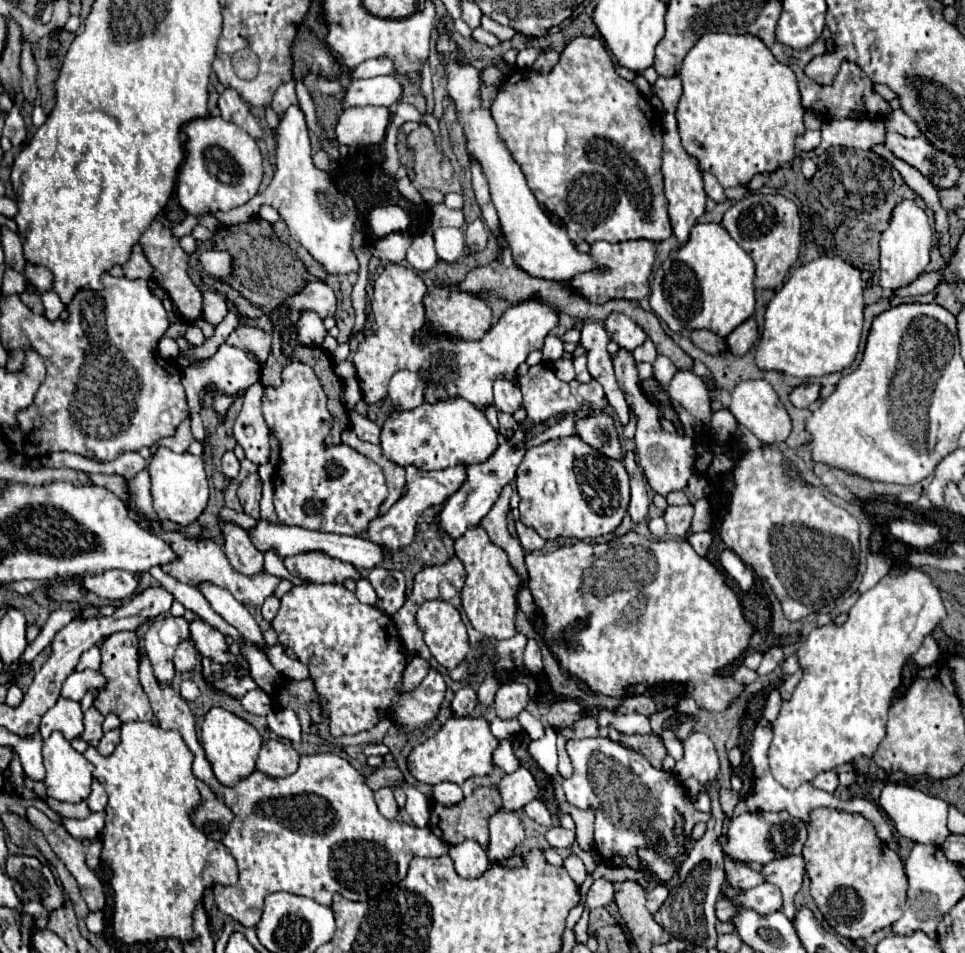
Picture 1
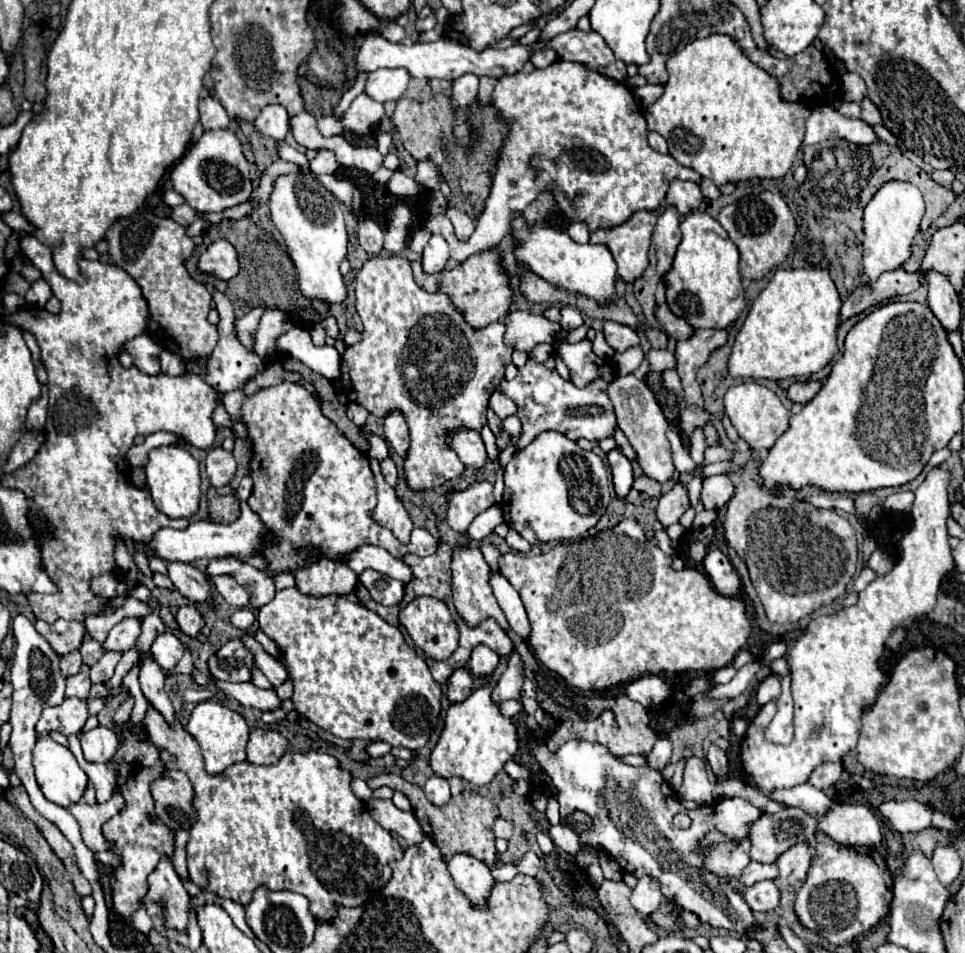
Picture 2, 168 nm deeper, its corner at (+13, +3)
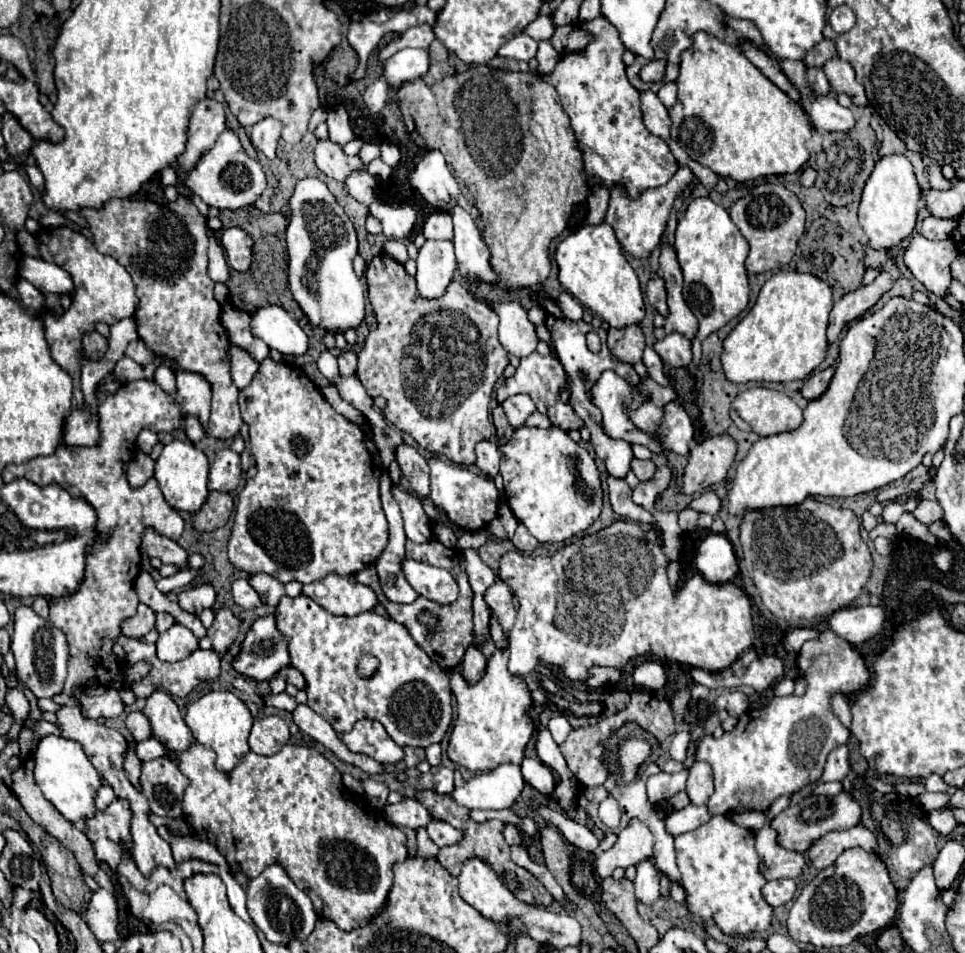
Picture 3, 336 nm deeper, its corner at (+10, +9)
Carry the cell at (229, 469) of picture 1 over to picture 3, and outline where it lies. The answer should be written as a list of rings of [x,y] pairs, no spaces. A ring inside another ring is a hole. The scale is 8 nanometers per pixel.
[[[230,448],[218,450],[210,468],[210,490],[232,492],[240,482],[240,474],[240,454]]]

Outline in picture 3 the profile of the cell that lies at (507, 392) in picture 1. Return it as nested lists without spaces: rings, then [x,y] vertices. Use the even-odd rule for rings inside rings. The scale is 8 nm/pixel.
[[[516,394],[516,396],[510,396],[502,402],[502,408],[508,416],[508,422],[512,424],[512,428],[518,428],[526,422],[526,418],[536,410],[534,408],[534,402],[530,400],[530,396],[526,394]]]

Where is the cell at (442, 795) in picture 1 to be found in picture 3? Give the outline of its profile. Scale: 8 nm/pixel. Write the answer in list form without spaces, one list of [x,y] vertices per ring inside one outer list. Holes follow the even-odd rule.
[[[440,766],[440,768],[436,770],[432,782],[434,782],[434,790],[436,790],[438,794],[450,794],[450,792],[454,790],[454,772],[452,772],[452,768]]]

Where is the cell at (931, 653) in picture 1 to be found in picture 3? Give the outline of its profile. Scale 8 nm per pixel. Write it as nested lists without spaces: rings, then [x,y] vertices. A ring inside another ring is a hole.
[[[848,606],[830,616],[830,628],[852,644],[862,644],[884,630],[884,606]]]

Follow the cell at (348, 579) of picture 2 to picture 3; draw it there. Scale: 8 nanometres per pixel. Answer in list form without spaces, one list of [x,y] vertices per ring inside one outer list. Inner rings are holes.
[[[336,572],[328,574],[326,578],[306,584],[304,586],[304,594],[310,596],[312,600],[316,600],[318,604],[322,604],[328,612],[332,614],[346,614],[346,616],[356,616],[358,612],[366,612],[372,610],[376,600],[376,594],[356,582],[356,578],[350,576],[338,576]],[[316,584],[324,584],[324,592],[316,592]]]

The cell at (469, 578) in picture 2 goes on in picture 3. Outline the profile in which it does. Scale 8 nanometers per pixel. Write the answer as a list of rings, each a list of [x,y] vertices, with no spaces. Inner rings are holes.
[[[502,582],[490,586],[484,594],[486,604],[490,606],[490,610],[498,616],[504,632],[510,632],[516,620],[516,610],[512,606],[512,596],[510,596],[510,588]]]

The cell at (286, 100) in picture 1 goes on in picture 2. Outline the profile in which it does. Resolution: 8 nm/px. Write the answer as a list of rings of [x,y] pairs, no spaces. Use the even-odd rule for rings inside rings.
[[[271,104],[265,106],[261,110],[261,114],[257,116],[257,120],[253,122],[253,126],[263,134],[263,136],[271,136],[279,142],[285,140],[285,134],[289,132],[289,116],[287,110],[279,104]]]

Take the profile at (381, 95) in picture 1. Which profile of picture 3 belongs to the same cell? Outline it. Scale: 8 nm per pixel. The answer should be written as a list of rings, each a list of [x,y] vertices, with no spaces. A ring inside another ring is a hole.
[[[404,48],[384,62],[384,80],[388,88],[400,88],[428,72],[430,56],[420,48]]]

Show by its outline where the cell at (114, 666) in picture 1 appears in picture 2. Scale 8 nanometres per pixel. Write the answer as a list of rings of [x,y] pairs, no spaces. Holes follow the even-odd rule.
[[[123,618],[119,624],[111,628],[103,648],[127,652],[129,648],[135,646],[139,634],[141,634],[141,618]]]

